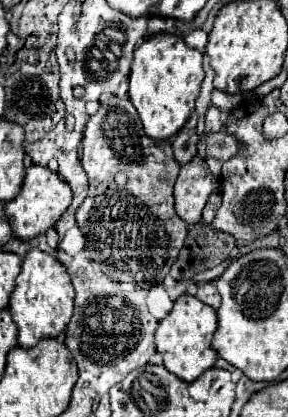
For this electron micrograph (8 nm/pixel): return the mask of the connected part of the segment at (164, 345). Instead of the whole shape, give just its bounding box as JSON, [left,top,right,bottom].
[155,293,217,381]

